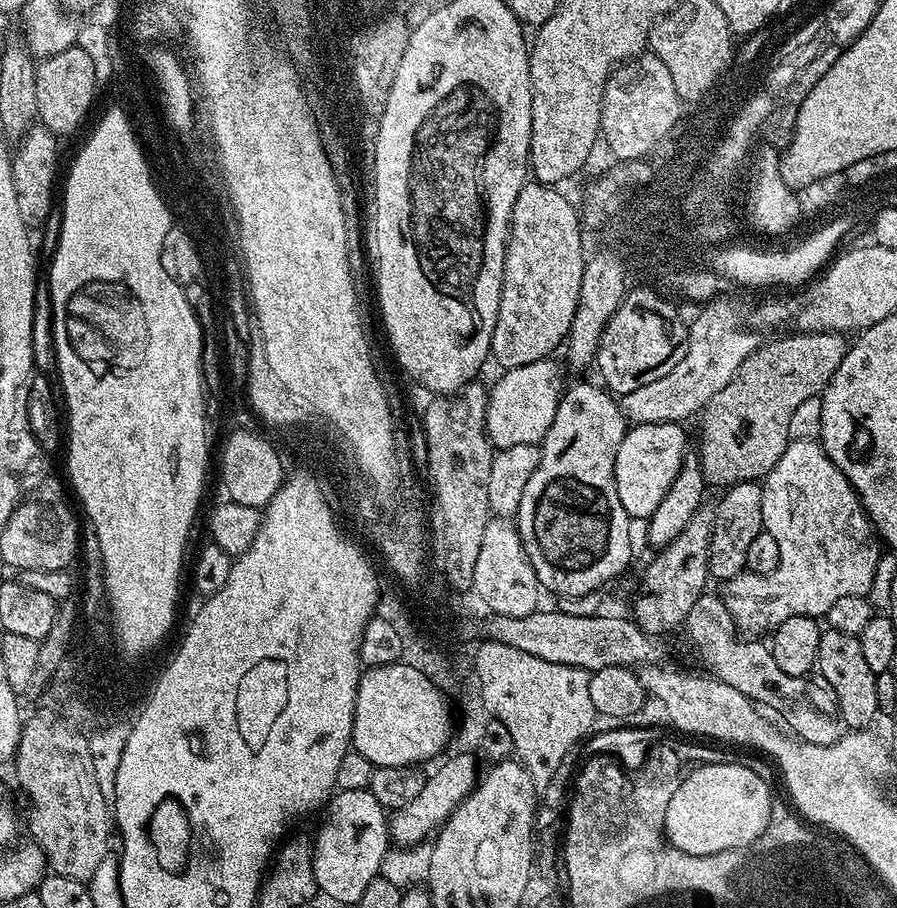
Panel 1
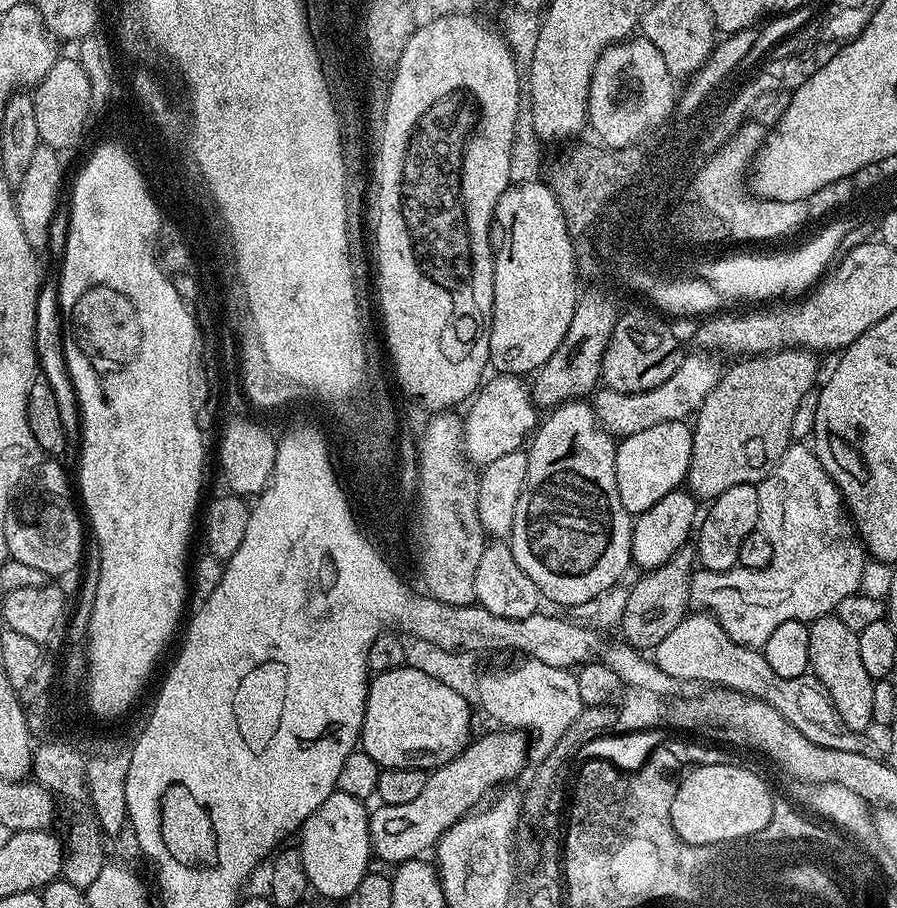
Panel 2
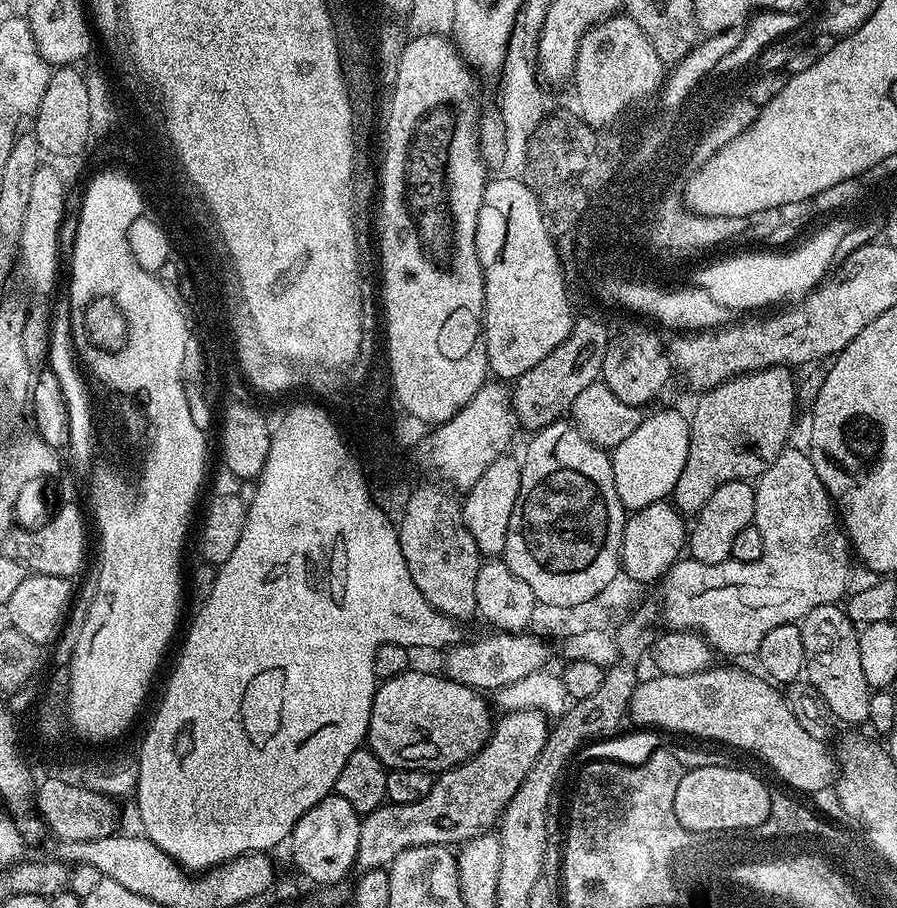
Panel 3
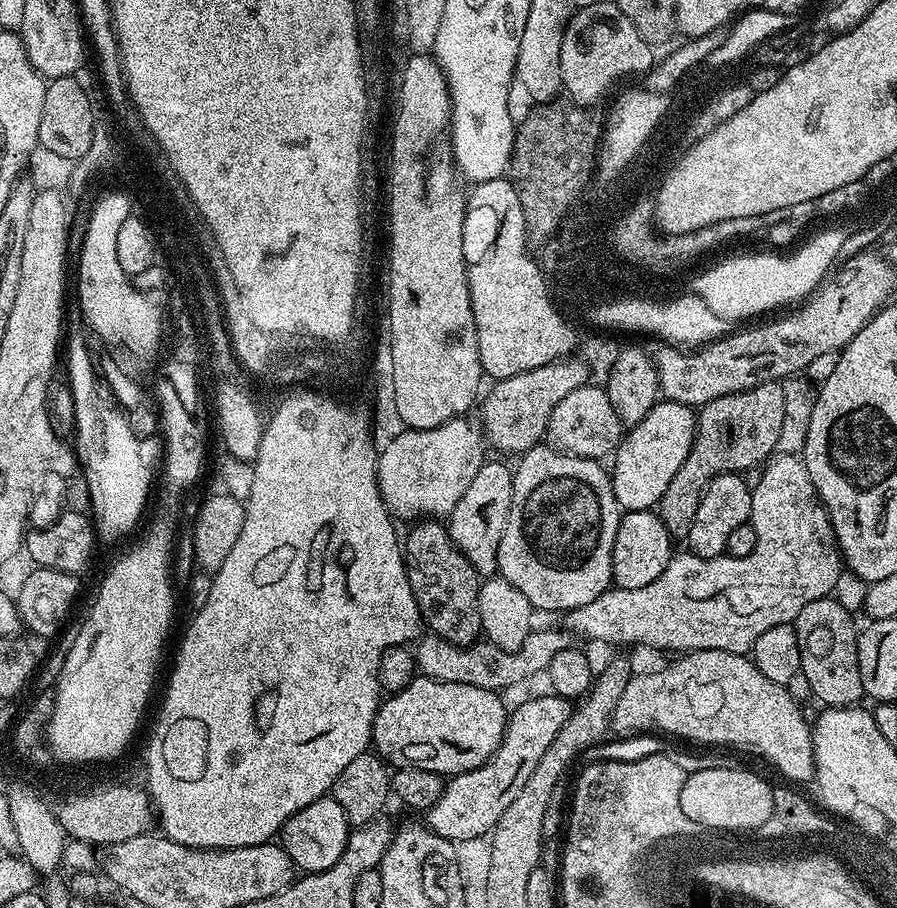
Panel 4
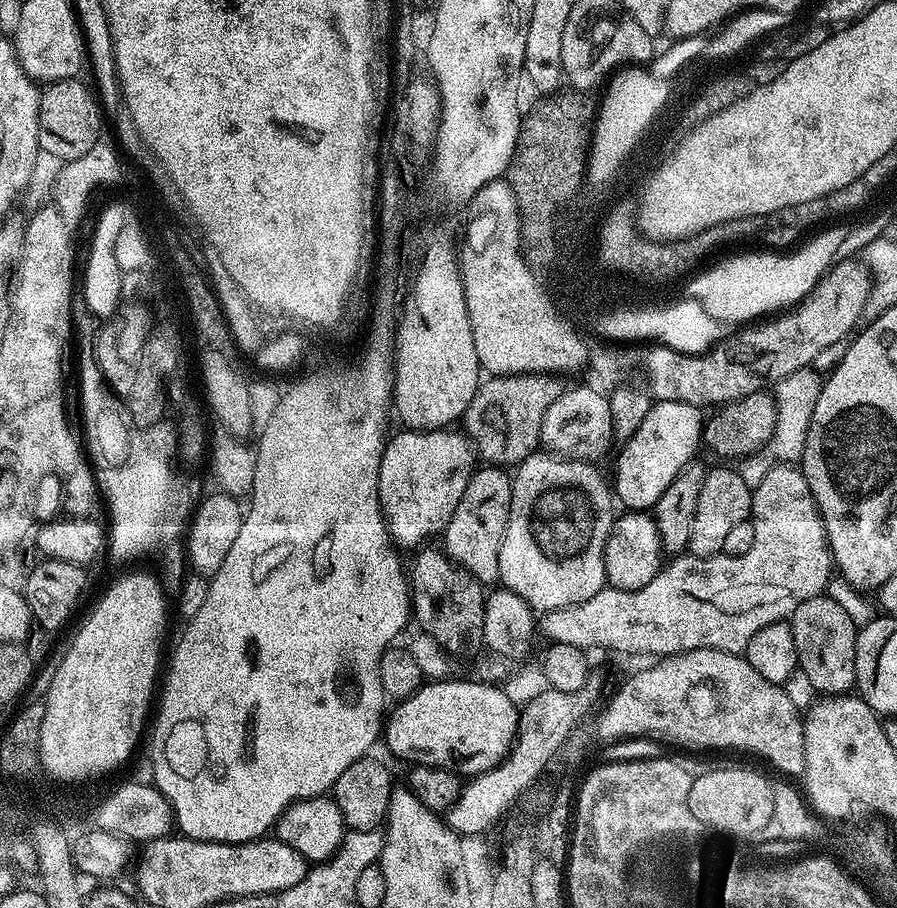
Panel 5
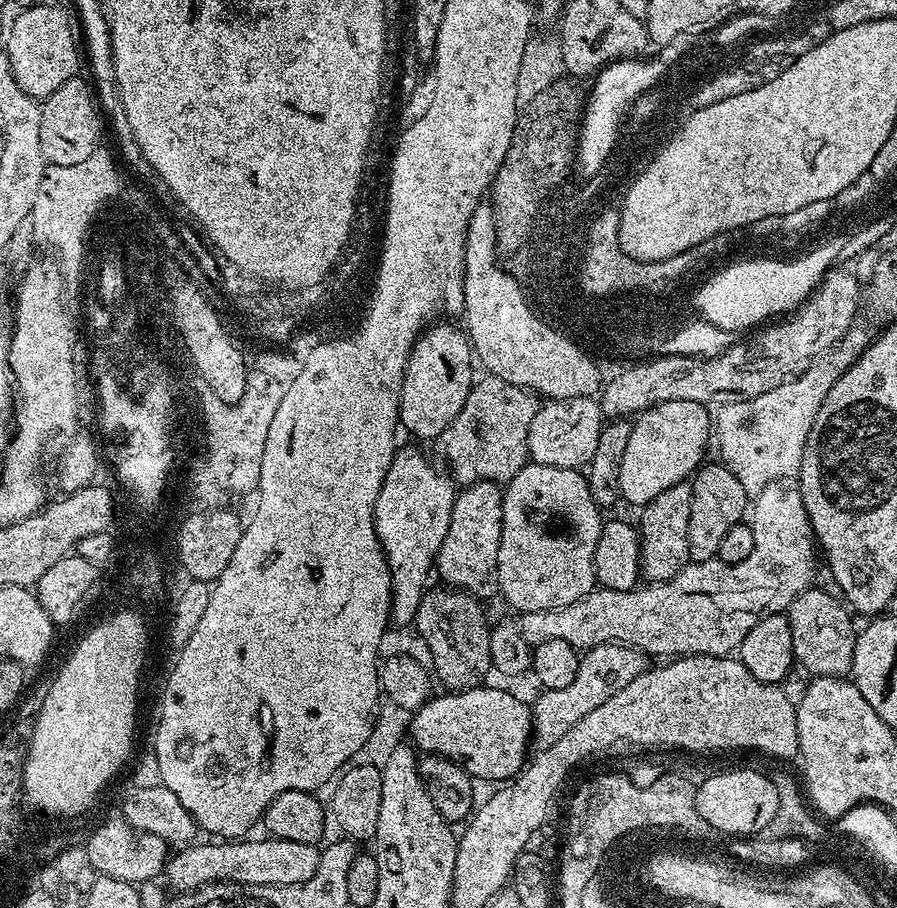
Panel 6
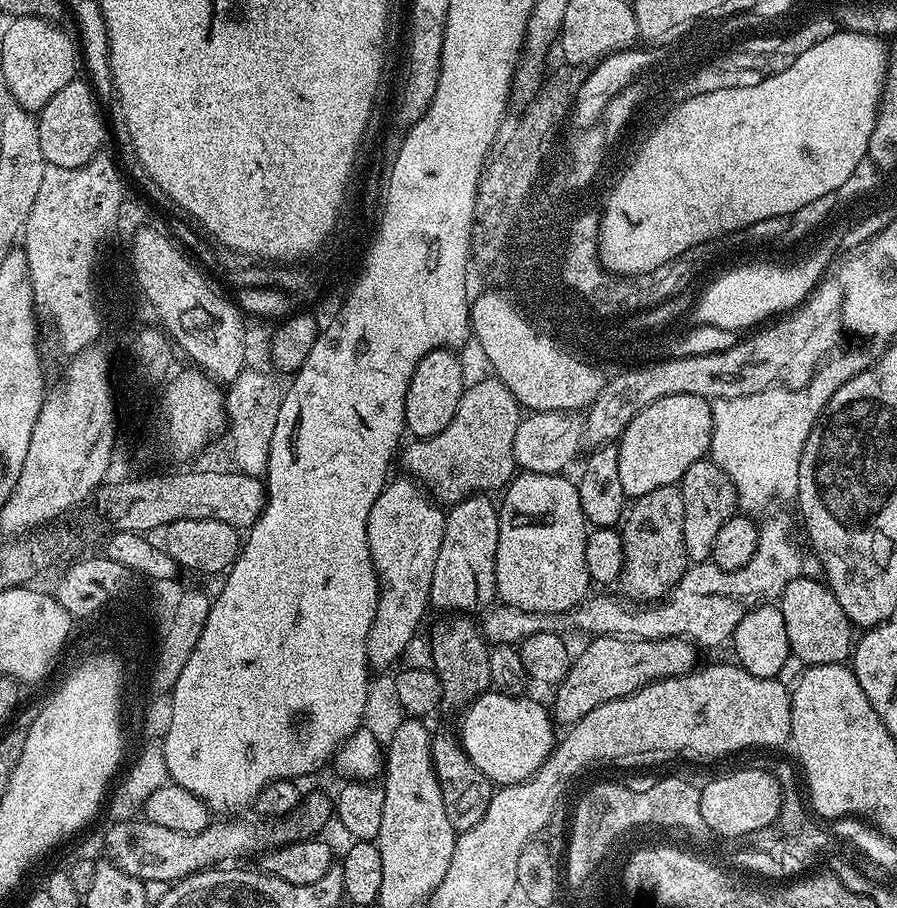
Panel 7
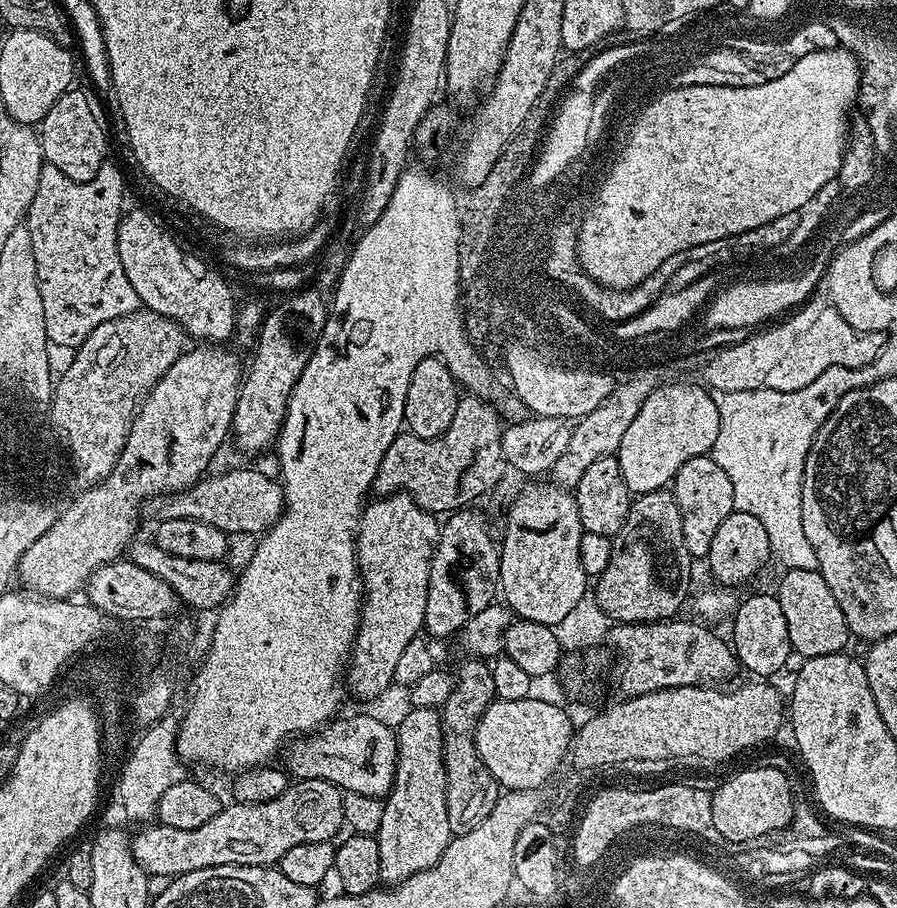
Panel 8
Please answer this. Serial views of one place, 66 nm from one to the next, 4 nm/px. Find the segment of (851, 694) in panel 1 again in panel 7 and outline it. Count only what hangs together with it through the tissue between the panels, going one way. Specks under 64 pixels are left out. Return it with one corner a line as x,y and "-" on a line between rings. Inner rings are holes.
799,575
786,586
778,598
782,622
786,622
786,638
793,657
801,660
801,665
842,664
852,655
854,647
854,625
846,618
838,598
829,590
827,583
811,576

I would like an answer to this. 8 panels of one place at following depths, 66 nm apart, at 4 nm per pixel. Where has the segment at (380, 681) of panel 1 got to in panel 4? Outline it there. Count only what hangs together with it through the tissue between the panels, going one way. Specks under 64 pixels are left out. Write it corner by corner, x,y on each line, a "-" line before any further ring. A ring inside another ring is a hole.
423,674
417,675
404,689
391,693
381,703
372,727
372,744
377,753
389,752
392,756
401,756
412,768
436,772
445,778
459,776
461,772
481,768
498,750
510,717
509,709
504,709
500,698
500,692
491,692
469,684
429,680

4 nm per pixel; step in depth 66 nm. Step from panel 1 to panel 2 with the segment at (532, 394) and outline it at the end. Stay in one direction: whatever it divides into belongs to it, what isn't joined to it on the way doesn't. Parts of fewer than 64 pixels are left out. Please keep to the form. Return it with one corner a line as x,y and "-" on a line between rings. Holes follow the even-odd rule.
496,374
493,377
475,393
474,399
467,405
468,416
466,412
463,417
464,452
476,466
521,451
538,427
538,409
532,400
529,385
519,376

